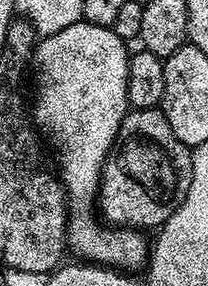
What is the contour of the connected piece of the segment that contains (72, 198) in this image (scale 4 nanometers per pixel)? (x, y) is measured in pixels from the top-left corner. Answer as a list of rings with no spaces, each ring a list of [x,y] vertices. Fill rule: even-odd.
[[[78,20],[73,26],[65,26],[65,30],[44,36],[36,43],[33,72],[34,68],[33,120],[41,132],[43,127],[42,135],[51,139],[59,155],[58,171],[67,193],[70,251],[92,264],[120,270],[142,269],[149,260],[149,240],[143,237],[146,235],[131,226],[106,228],[95,221],[95,191],[101,188],[101,173],[116,147],[121,124],[129,111],[128,41],[122,40],[111,27]]]

